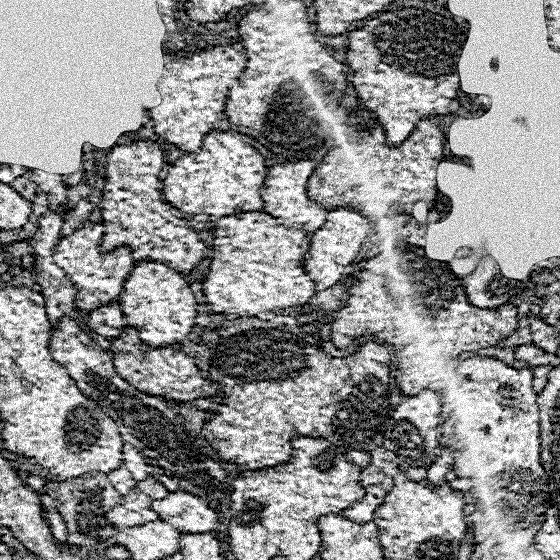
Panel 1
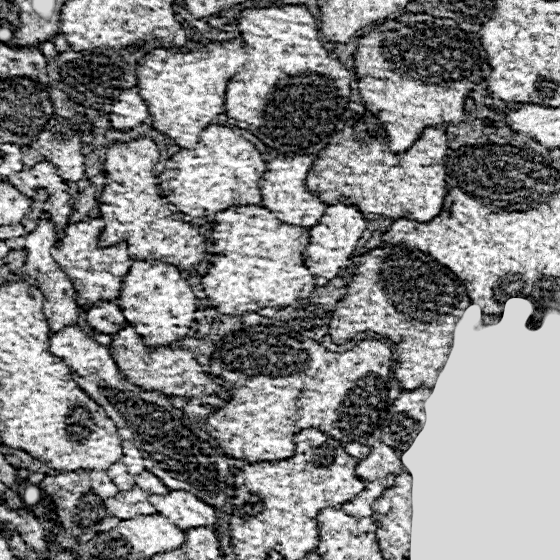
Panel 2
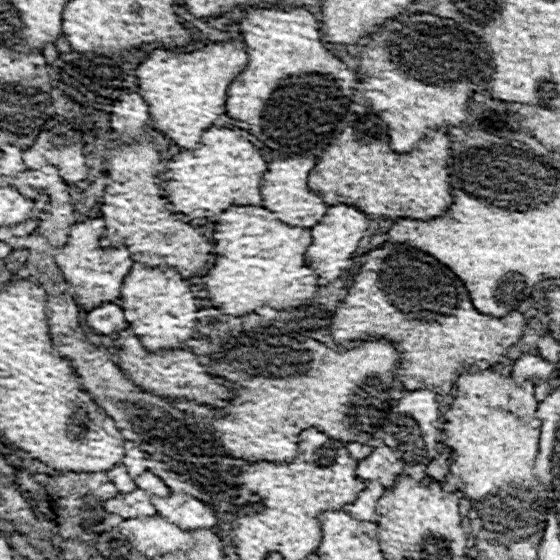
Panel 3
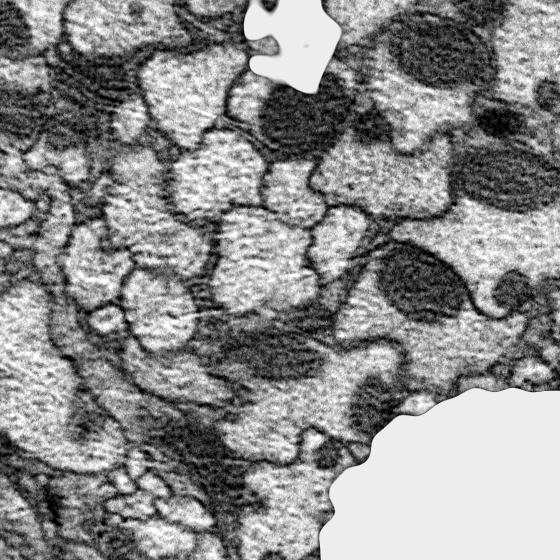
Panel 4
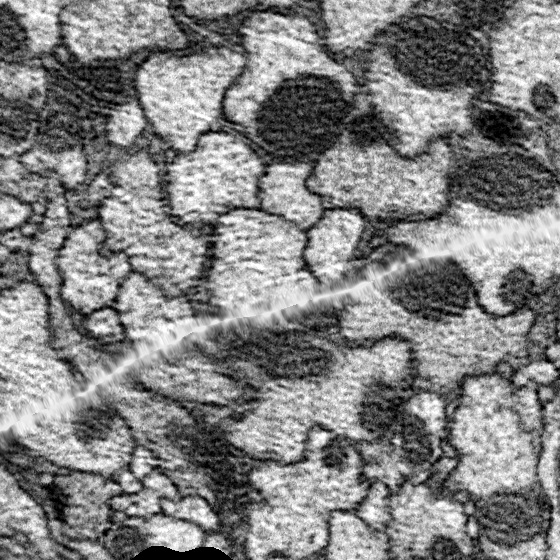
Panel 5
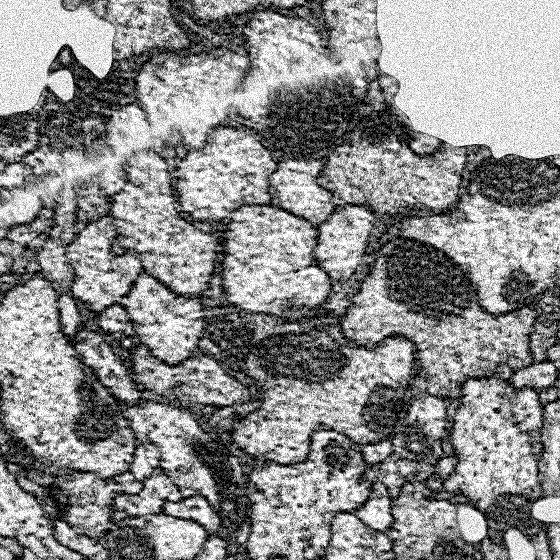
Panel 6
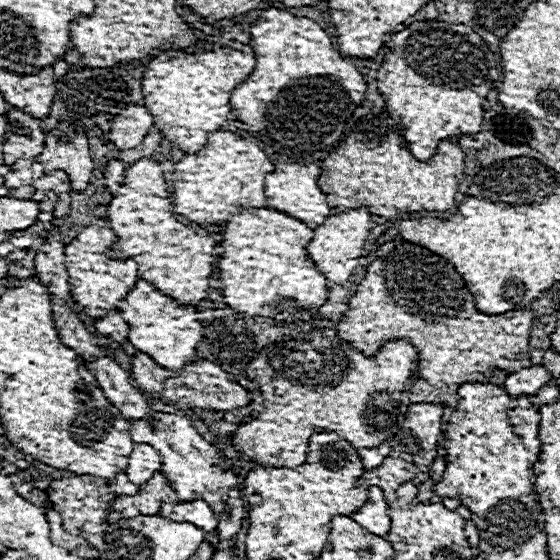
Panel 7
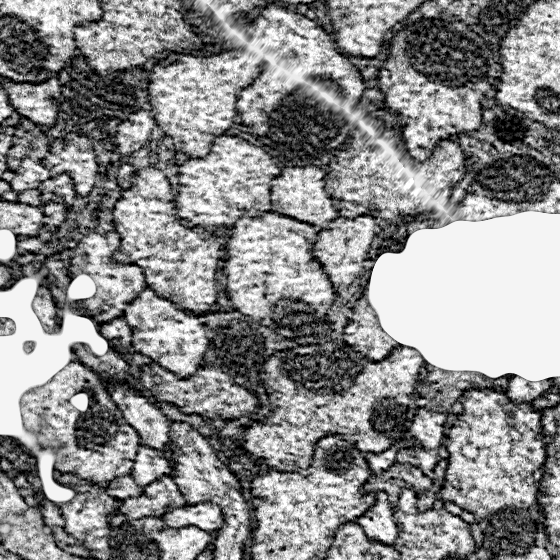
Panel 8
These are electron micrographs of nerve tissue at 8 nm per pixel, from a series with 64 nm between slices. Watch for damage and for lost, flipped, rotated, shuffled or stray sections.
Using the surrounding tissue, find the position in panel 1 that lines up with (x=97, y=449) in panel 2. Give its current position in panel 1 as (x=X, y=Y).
(x=100, y=455)

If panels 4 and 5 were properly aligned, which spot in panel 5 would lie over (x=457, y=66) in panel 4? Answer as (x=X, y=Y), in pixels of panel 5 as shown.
(x=452, y=68)

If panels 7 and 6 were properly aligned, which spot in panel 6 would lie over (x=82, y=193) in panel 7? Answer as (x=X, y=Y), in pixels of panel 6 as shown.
(x=86, y=189)

